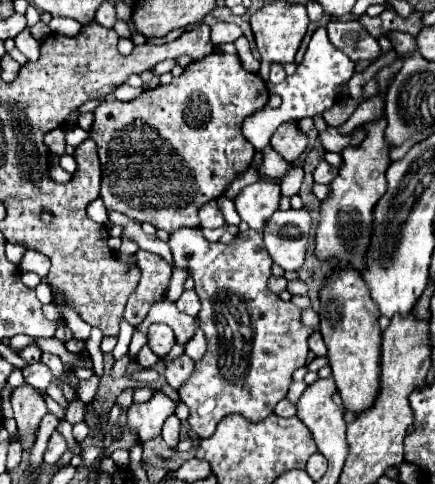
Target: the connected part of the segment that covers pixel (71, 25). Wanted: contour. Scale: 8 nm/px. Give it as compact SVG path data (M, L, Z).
M52 18L48 26L50 26L52 32L60 32L60 34L66 34L66 36L78 34L80 28L82 28L78 22L74 22L74 20L66 20L66 18Z

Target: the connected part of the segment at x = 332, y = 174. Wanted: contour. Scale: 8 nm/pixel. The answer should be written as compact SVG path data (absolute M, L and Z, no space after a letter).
M320 160L318 166L316 166L316 170L314 170L314 182L318 182L318 184L330 184L336 178L336 174L338 174L338 168L330 166L326 160Z

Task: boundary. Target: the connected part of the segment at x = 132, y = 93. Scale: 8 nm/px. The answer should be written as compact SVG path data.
M122 84L122 86L118 86L118 88L114 90L114 98L116 98L116 100L122 100L122 102L130 102L130 100L134 100L140 92L142 92L142 88L132 88L132 86L128 86L128 84Z

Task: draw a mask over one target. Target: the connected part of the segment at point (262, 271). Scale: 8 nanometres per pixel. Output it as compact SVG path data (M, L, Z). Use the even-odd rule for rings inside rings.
M180 228L170 234L168 240L174 266L188 268L196 282L194 290L200 296L202 310L198 314L202 330L208 340L206 354L196 362L194 374L188 378L184 386L180 386L178 394L182 402L190 408L188 424L200 436L208 438L214 434L216 424L228 414L242 414L246 420L264 420L274 412L274 406L286 396L288 386L292 382L294 370L306 364L308 356L308 336L312 336L318 326L302 324L302 314L292 302L280 300L276 294L268 292L268 278L272 268L272 258L264 252L262 232L238 232L230 244L208 242L198 228Z

